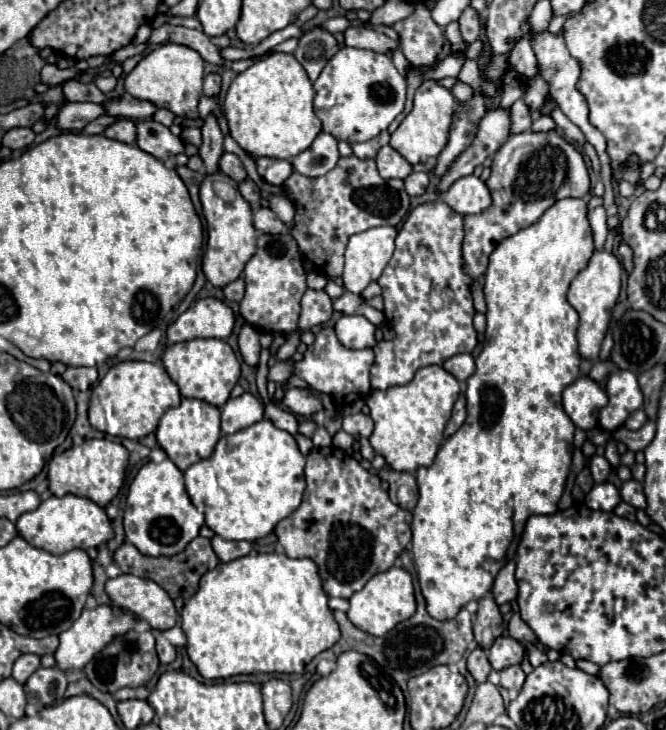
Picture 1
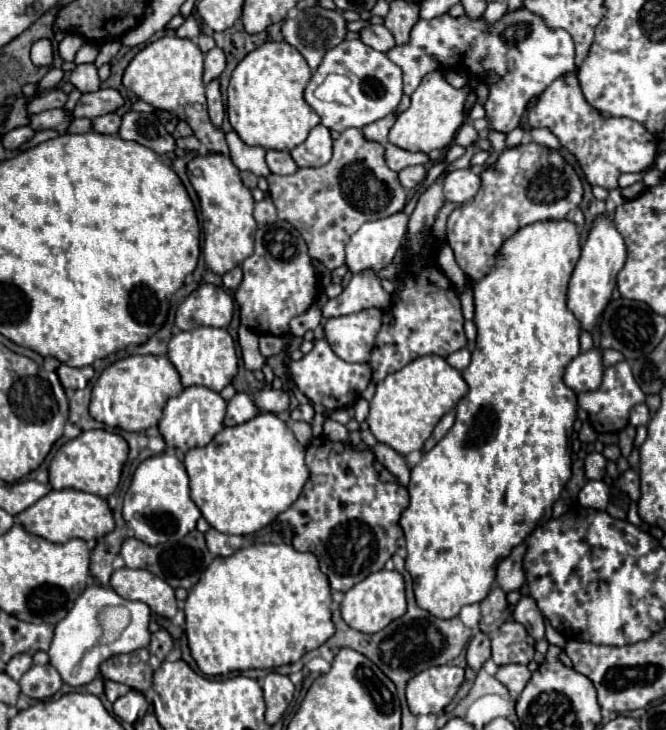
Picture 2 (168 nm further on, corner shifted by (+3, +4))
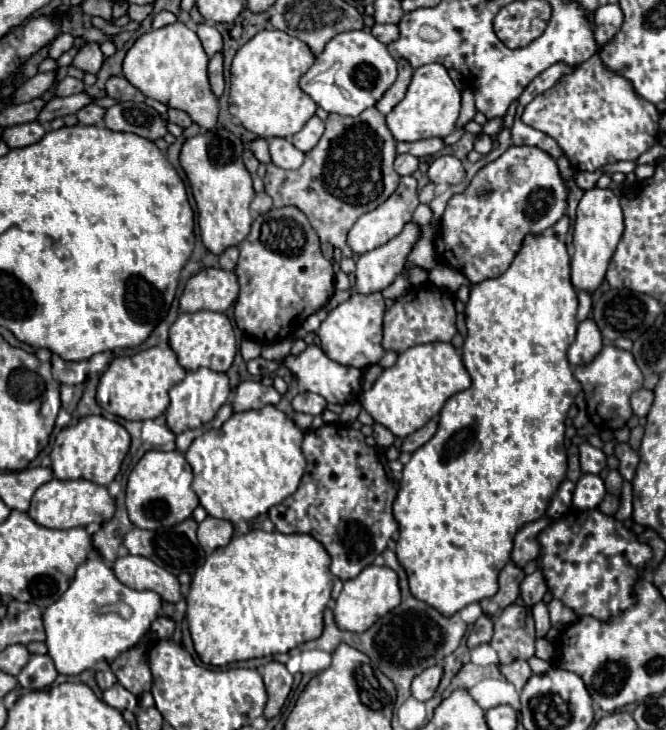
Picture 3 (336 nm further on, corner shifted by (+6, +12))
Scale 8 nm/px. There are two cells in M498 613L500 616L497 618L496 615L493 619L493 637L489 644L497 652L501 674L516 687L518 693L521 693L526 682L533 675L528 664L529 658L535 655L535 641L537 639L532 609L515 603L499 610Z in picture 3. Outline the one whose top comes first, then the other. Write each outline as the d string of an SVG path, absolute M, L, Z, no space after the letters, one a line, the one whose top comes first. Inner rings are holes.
M510 604L494 616L493 637L490 646L497 652L498 665L512 664L514 660L529 660L535 655L535 625L532 609Z
M514 660L512 664L499 665L500 672L521 693L528 679L533 675L527 660Z

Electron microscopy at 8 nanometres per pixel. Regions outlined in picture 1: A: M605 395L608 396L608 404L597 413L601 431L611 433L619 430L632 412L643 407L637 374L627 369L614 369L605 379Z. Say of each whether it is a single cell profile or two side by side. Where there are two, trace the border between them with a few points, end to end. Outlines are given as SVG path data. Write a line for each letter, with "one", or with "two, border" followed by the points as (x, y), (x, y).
A: one

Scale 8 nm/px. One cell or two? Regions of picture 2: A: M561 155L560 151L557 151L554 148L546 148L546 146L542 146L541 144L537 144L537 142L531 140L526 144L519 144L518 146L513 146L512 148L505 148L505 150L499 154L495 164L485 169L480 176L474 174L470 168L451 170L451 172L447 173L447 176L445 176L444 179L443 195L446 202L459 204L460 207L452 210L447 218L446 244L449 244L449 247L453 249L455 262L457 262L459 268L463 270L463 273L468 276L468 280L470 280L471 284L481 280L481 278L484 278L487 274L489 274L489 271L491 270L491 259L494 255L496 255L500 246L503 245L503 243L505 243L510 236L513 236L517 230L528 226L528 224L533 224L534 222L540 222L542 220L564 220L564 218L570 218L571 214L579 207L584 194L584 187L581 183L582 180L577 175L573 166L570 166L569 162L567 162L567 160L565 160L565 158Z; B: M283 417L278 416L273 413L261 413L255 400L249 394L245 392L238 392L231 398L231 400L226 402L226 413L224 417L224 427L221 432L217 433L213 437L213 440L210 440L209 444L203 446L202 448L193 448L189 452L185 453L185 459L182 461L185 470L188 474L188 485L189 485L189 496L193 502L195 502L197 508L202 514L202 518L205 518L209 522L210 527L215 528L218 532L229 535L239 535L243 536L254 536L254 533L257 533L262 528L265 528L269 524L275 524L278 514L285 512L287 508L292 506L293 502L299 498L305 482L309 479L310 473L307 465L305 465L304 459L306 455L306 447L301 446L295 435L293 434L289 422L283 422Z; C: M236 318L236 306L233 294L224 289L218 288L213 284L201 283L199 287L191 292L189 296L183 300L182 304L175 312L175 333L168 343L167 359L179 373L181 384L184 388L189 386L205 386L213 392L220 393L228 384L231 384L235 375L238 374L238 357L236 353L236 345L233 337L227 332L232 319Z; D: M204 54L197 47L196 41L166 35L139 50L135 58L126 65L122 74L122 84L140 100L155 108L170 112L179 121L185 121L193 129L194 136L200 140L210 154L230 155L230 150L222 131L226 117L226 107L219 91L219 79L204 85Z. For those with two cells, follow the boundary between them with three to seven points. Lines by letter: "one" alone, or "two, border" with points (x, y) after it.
A: two, border (480, 176), (480, 186), (476, 194), (460, 205)
B: two, border (262, 413), (236, 425), (224, 427)
C: two, border (225, 329), (223, 327), (201, 325), (188, 330), (175, 330)
D: two, border (206, 85), (205, 100), (208, 118), (217, 128), (221, 129)

